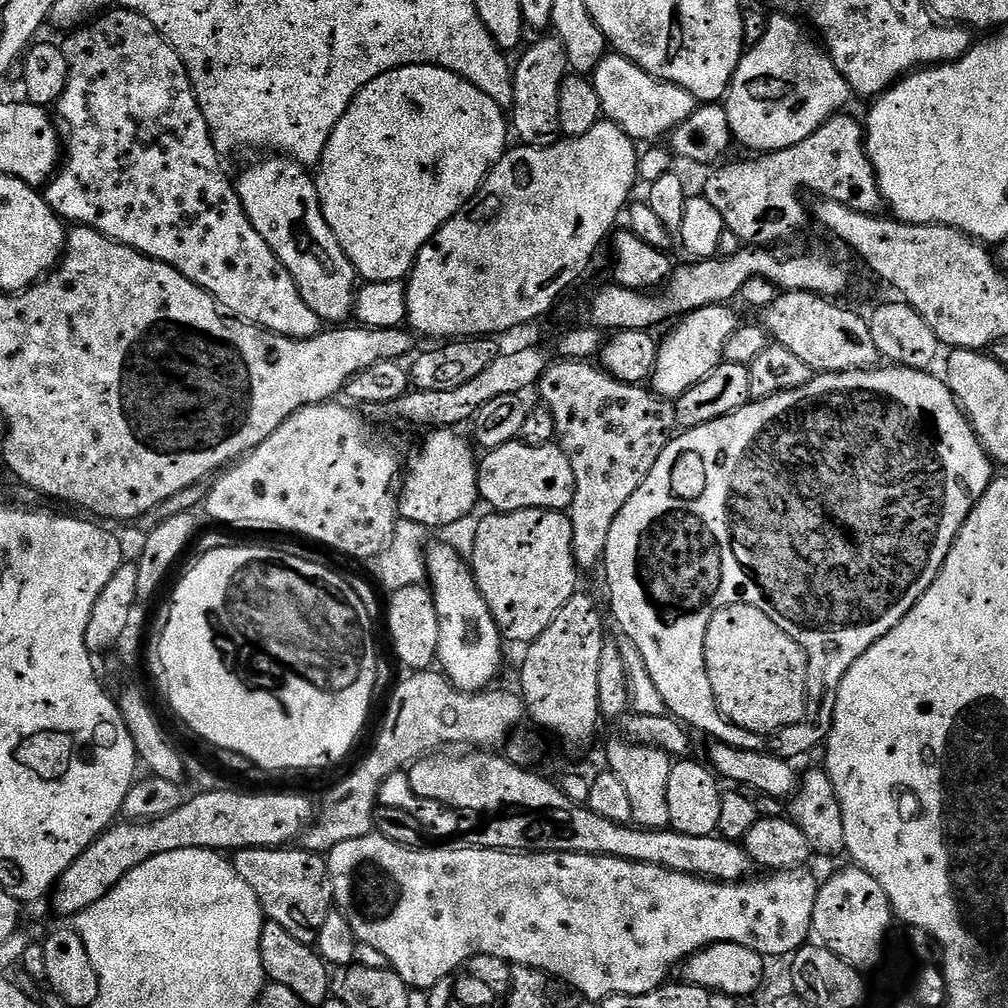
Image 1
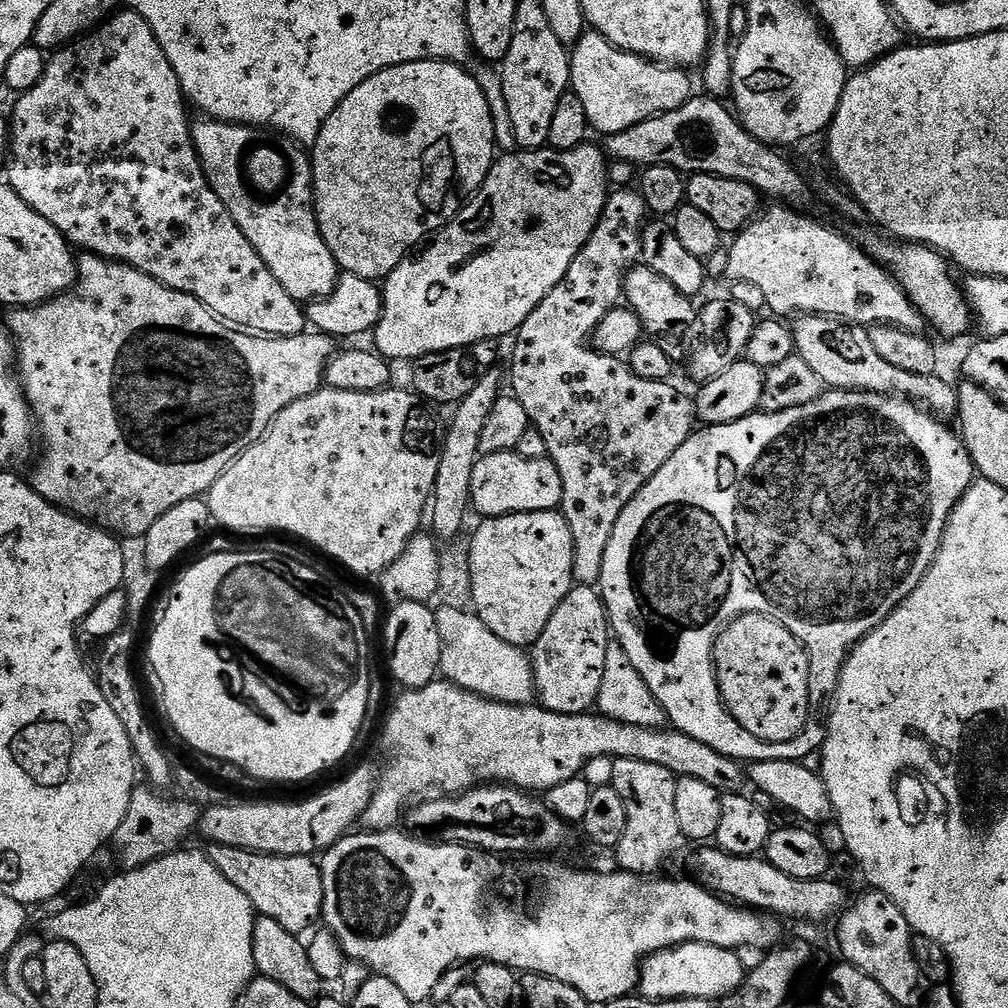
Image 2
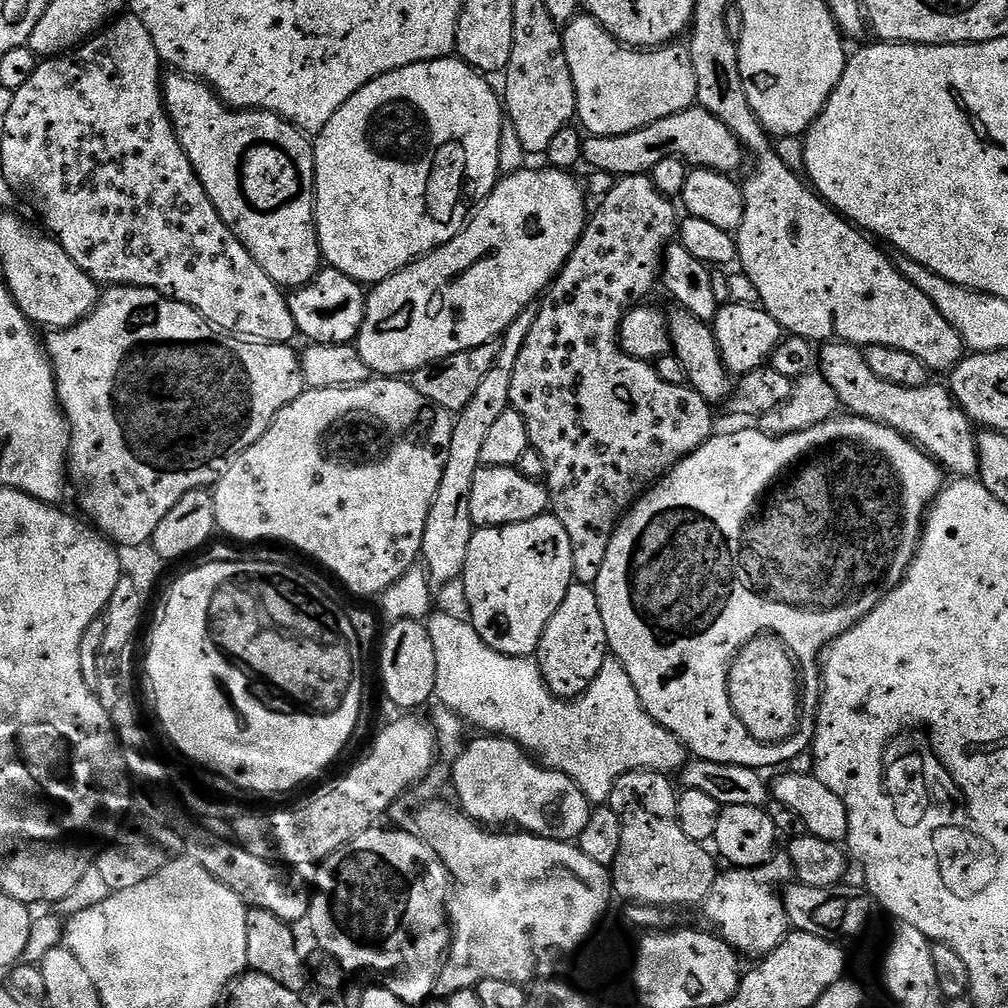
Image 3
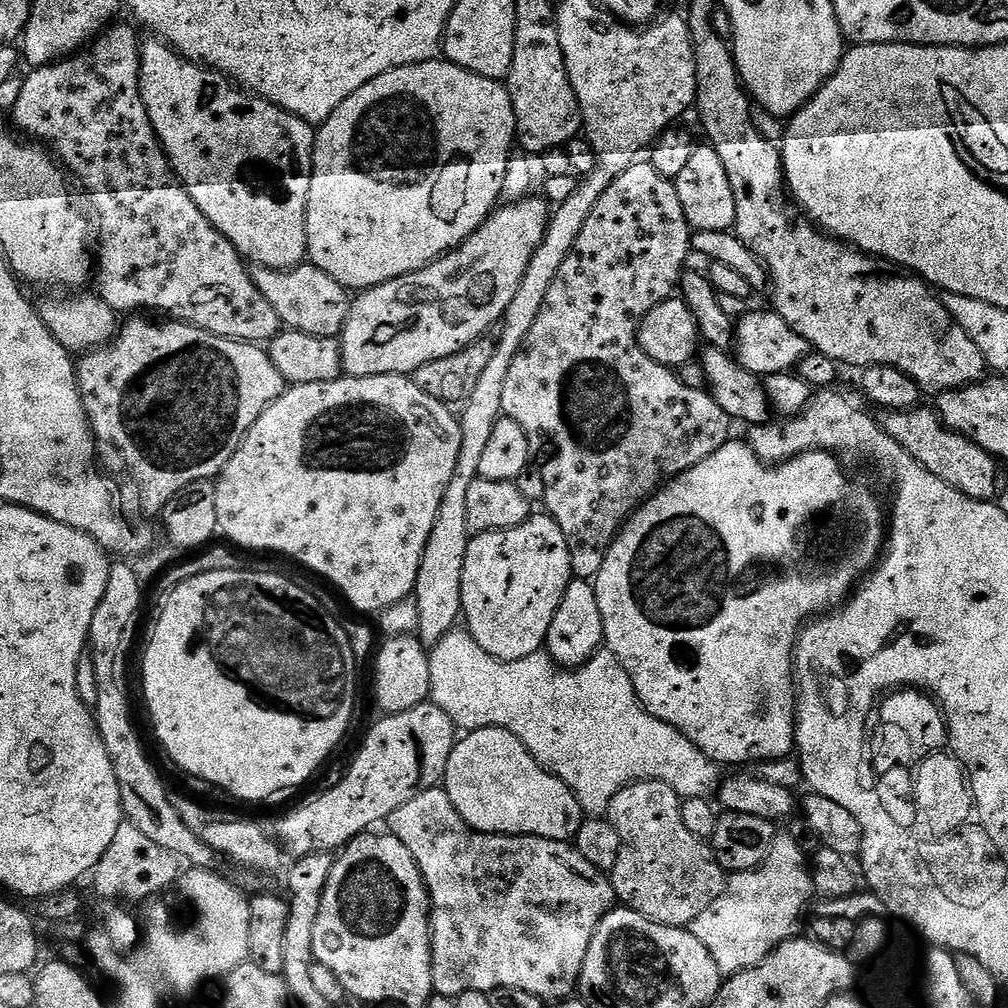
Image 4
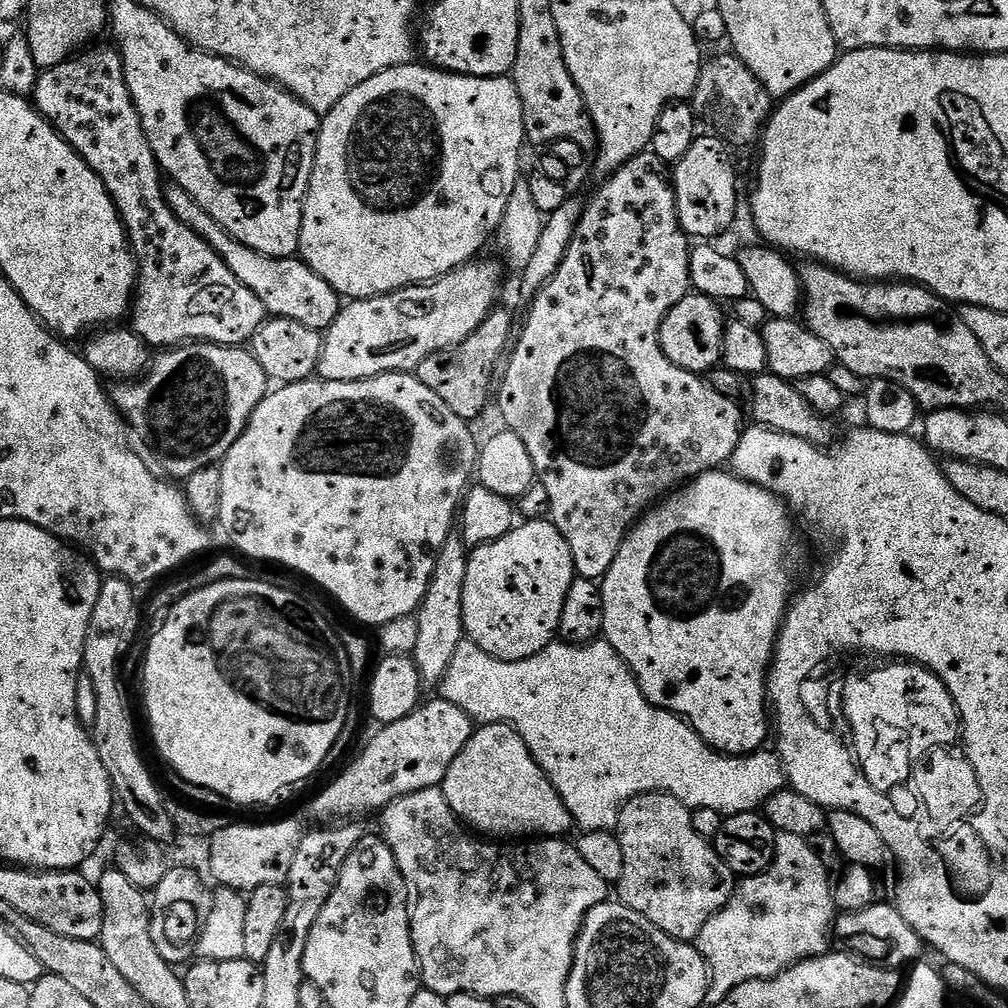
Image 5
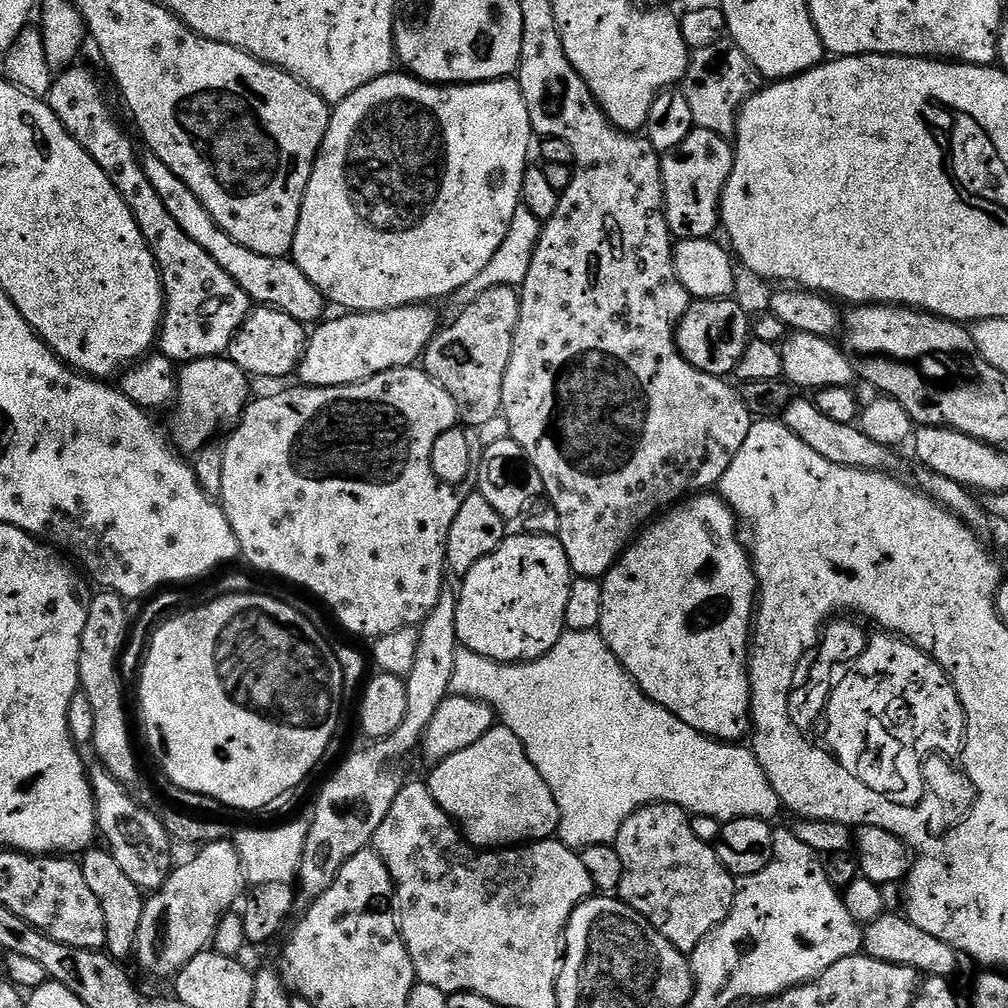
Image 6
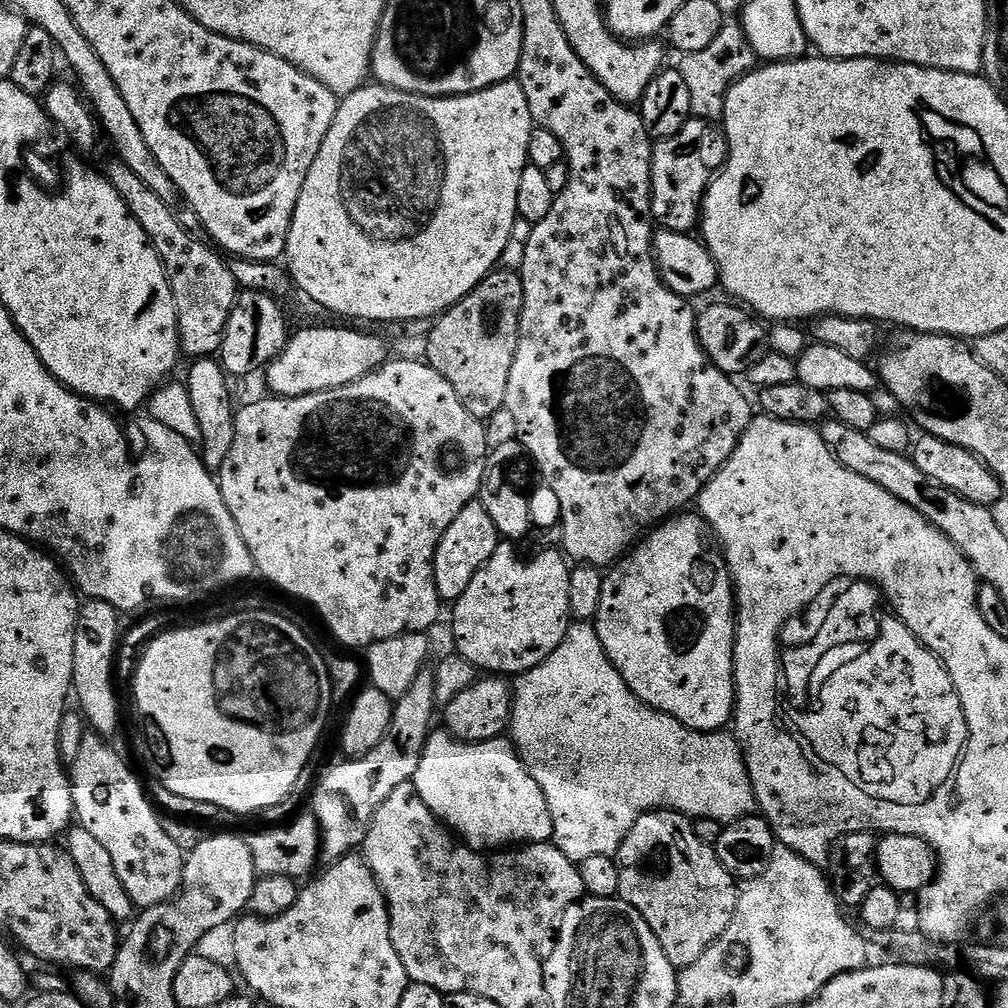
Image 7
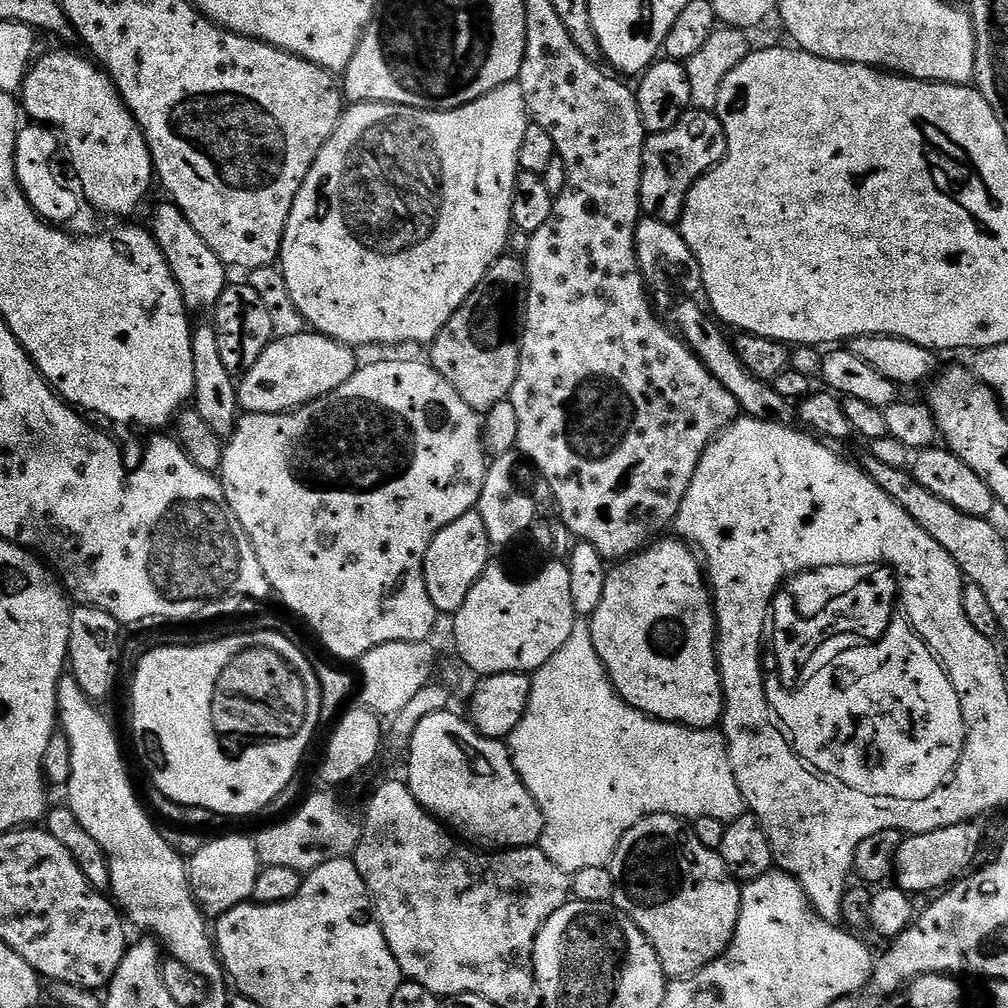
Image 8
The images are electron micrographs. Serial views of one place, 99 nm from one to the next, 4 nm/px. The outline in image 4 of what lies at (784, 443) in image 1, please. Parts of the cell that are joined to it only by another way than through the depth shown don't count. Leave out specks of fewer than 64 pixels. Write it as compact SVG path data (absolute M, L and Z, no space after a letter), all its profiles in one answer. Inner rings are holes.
M726 443L717 452L710 454L710 458L698 462L698 466L669 480L628 517L606 554L606 562L602 562L602 570L596 575L594 583L598 606L602 610L607 651L615 654L622 662L626 674L630 674L644 709L654 718L677 728L717 766L759 765L761 762L783 760L793 755L796 747L798 699L798 685L794 679L796 641L809 621L841 607L853 595L857 585L875 569L886 547L885 505L884 508L880 505L879 498L866 485L855 484L835 459L839 460L831 451L813 450L801 452L791 460L773 466L761 460L747 443Z

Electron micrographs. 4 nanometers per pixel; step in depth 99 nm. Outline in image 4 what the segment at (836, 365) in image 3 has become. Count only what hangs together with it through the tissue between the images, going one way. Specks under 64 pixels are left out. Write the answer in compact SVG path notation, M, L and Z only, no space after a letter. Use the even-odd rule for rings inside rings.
M917 406L906 412L885 411L882 430L890 434L890 438L894 438L894 442L898 442L898 446L902 446L902 450L906 450L910 458L914 458L926 471L934 474L934 478L942 478L946 486L954 486L954 490L966 494L966 498L995 501L1002 488L1001 465L996 457L982 450L982 446L978 446L963 432L950 430L940 421L939 412L924 407Z

